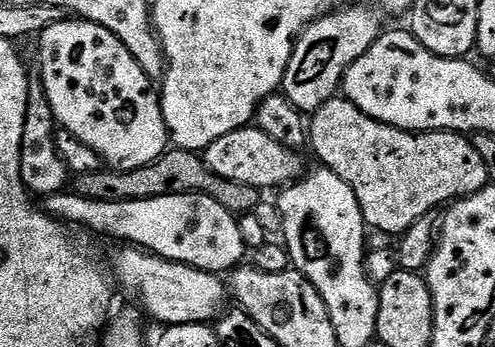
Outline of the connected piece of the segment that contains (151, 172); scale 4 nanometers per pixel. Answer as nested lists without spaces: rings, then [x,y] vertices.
[[[166,149],[151,164],[134,170],[111,170],[102,168],[94,174],[76,175],[75,192],[93,202],[107,200],[108,202],[126,202],[127,200],[147,200],[155,196],[168,194],[202,194],[211,196],[223,208],[227,208],[235,216],[254,213],[260,202],[263,201],[262,191],[254,186],[239,184],[235,180],[227,180],[223,176],[215,176],[211,168],[207,168],[204,157],[191,150]]]

